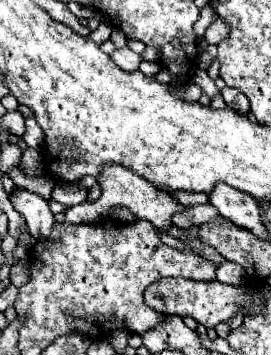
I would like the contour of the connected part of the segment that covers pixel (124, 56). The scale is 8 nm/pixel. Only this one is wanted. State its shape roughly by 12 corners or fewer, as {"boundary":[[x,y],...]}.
{"boundary":[[128,46],[114,50],[110,58],[118,68],[138,70],[142,56]]}

